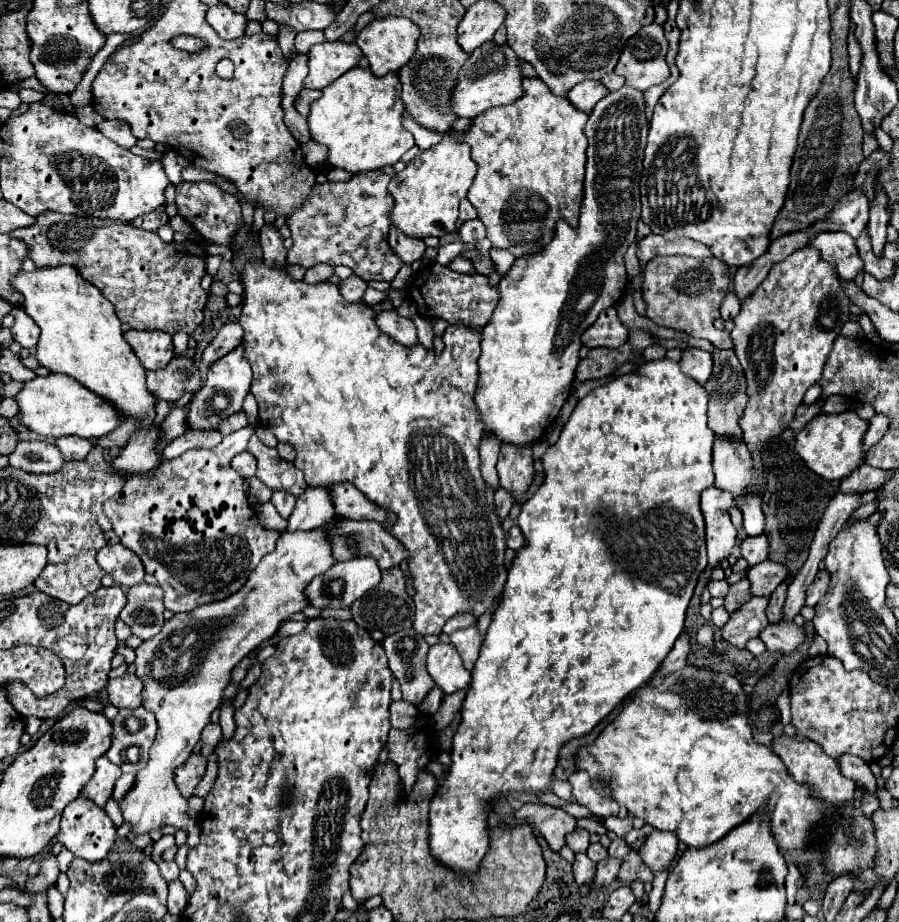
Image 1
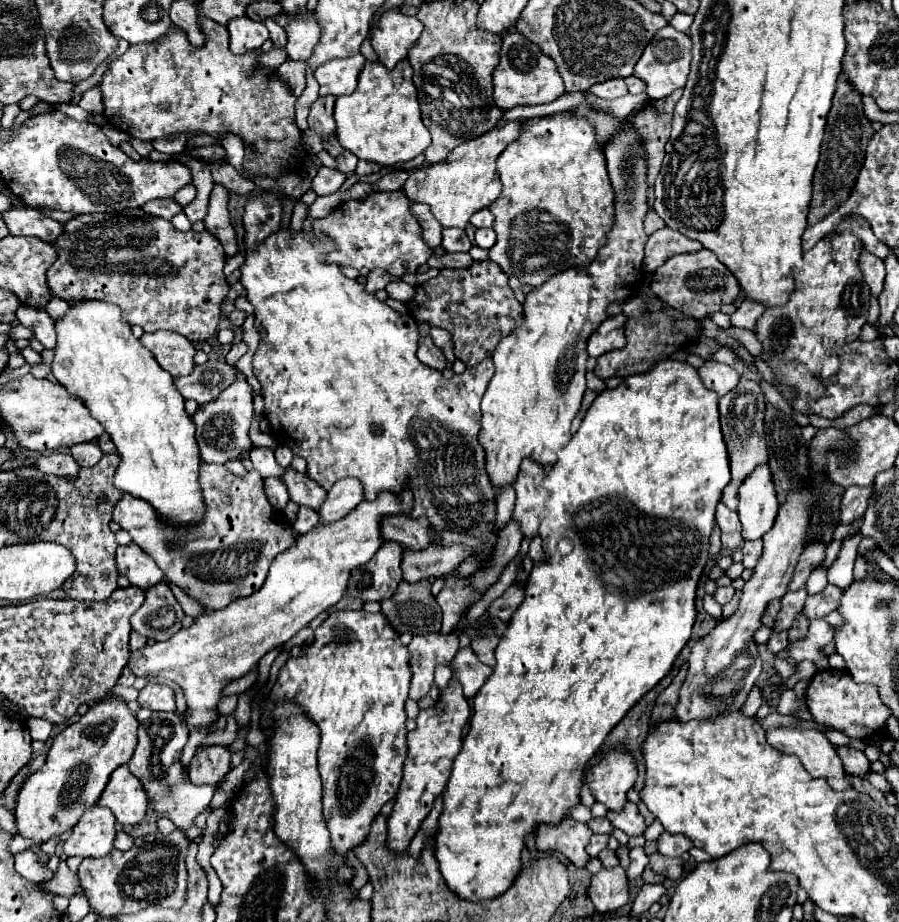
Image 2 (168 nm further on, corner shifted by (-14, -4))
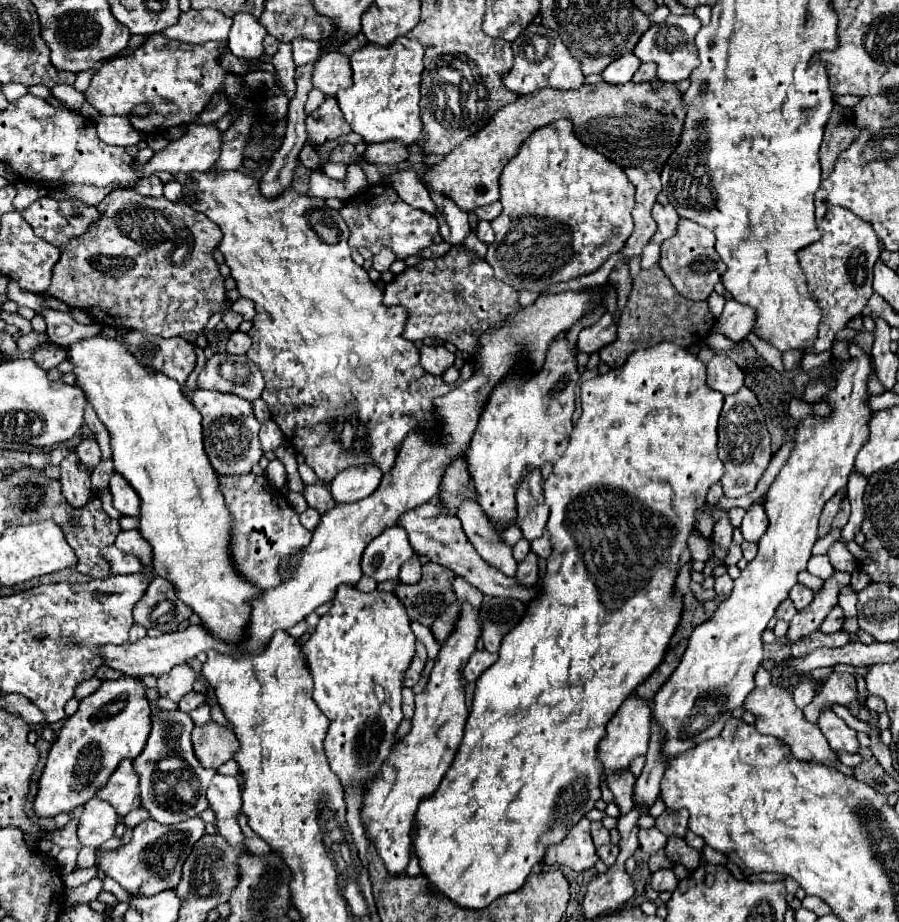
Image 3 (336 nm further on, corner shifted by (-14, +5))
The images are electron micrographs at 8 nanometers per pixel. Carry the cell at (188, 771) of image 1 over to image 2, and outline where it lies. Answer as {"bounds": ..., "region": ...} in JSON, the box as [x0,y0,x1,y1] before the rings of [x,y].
{"bounds":[188,746,230,784],"region":[[[202,746],[188,764],[188,776],[194,784],[220,784],[230,772],[230,750],[224,746]]]}

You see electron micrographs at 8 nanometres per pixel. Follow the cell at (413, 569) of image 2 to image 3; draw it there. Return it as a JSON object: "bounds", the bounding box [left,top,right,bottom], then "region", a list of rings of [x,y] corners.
{"bounds":[400,553,422,583],"region":[[[414,553],[400,569],[400,581],[402,583],[416,583],[420,579],[422,573],[422,565],[420,565],[420,557]]]}

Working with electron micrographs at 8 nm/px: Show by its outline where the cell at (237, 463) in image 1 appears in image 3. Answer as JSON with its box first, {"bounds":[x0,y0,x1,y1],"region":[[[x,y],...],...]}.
{"bounds":[260,421,284,451],"region":[[[266,421],[260,429],[260,445],[262,445],[262,451],[274,451],[280,447],[280,443],[284,441],[284,435],[282,431],[278,429],[278,425],[274,421]]]}

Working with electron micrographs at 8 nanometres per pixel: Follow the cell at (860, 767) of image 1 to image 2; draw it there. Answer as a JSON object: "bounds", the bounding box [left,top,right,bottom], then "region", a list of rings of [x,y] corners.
{"bounds":[836,746,870,778],"region":[[[838,746],[836,752],[838,752],[838,756],[840,756],[842,764],[844,764],[844,770],[848,774],[864,778],[864,774],[870,770],[870,762],[864,756],[864,752],[854,750],[854,748],[846,748],[846,746]]]}

